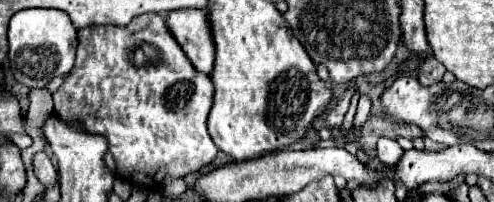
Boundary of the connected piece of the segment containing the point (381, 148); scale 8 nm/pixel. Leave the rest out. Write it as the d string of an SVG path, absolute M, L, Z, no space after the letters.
M386 136L378 138L378 144L376 144L376 158L384 164L384 166L394 166L398 162L398 156L402 156L402 148L398 146L396 140L390 140Z

